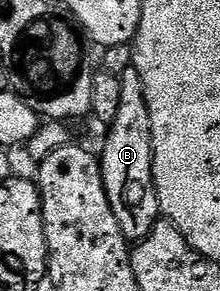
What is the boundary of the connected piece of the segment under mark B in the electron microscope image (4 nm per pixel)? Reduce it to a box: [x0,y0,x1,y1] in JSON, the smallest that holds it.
[100,65,160,241]

